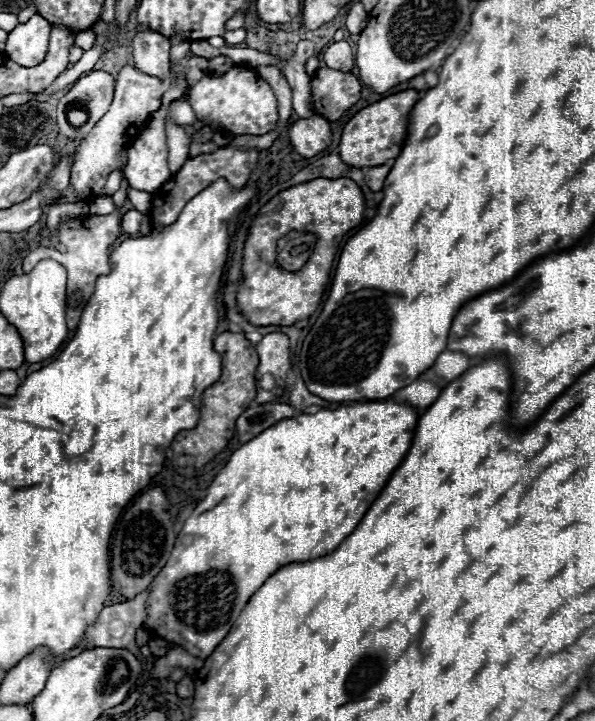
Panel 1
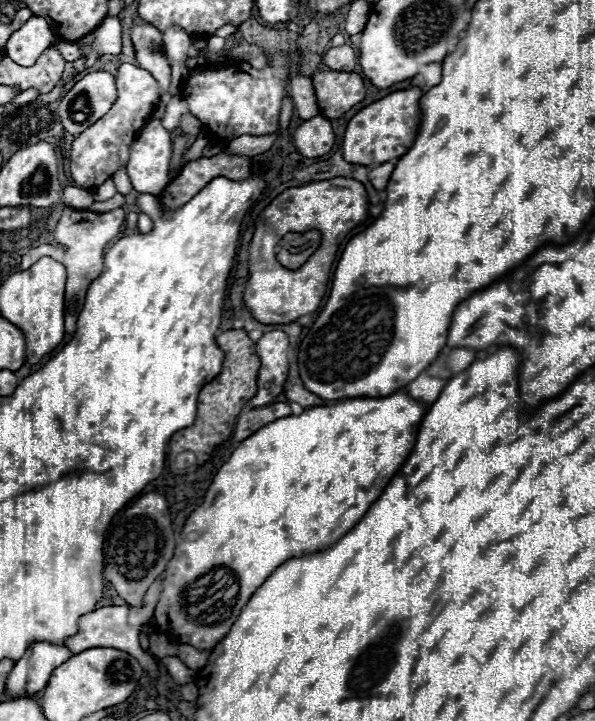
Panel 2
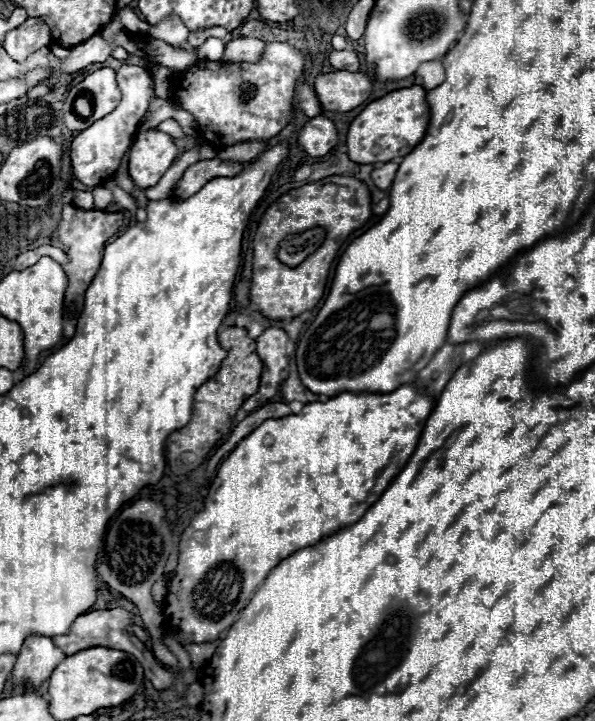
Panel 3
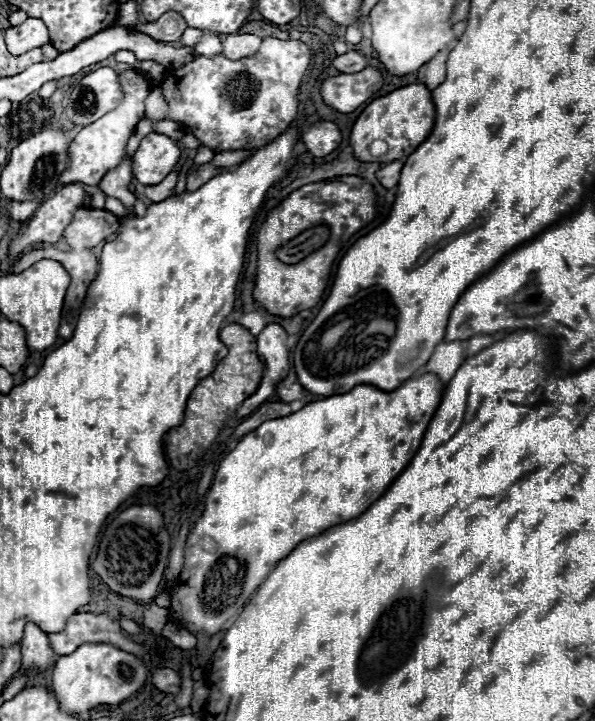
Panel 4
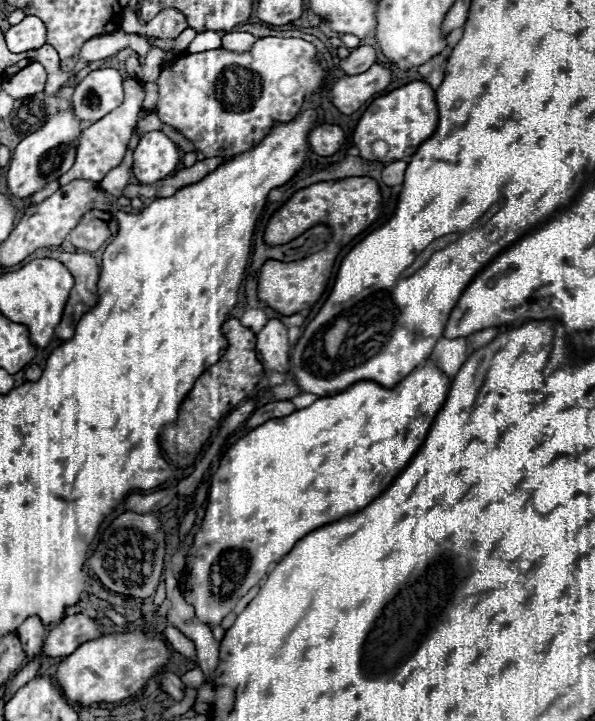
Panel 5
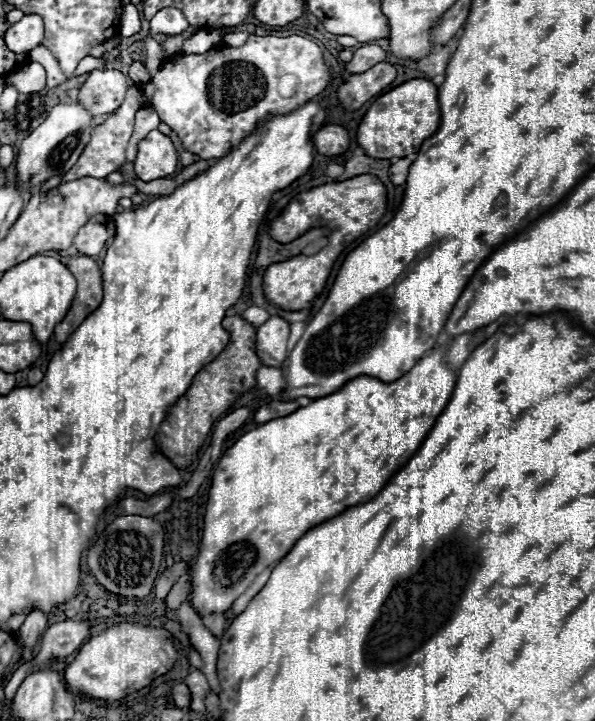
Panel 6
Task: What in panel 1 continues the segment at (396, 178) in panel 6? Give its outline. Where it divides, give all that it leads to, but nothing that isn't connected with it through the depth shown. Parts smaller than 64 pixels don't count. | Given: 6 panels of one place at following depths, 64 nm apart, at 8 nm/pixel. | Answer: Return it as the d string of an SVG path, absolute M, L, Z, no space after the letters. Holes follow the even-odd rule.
M382 164L382 166L370 168L370 170L366 172L366 176L364 176L366 184L368 184L374 192L380 192L382 186L384 186L386 176L388 176L388 172L390 172L390 168L392 168L392 164Z

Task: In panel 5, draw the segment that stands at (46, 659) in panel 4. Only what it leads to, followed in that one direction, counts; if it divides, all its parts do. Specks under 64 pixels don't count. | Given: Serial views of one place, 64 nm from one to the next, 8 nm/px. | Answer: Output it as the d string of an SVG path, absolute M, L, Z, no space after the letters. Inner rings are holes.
M30 616L18 628L18 638L20 638L28 658L40 656L42 646L44 646L44 638L46 638L46 626L42 624L42 620L38 616Z

